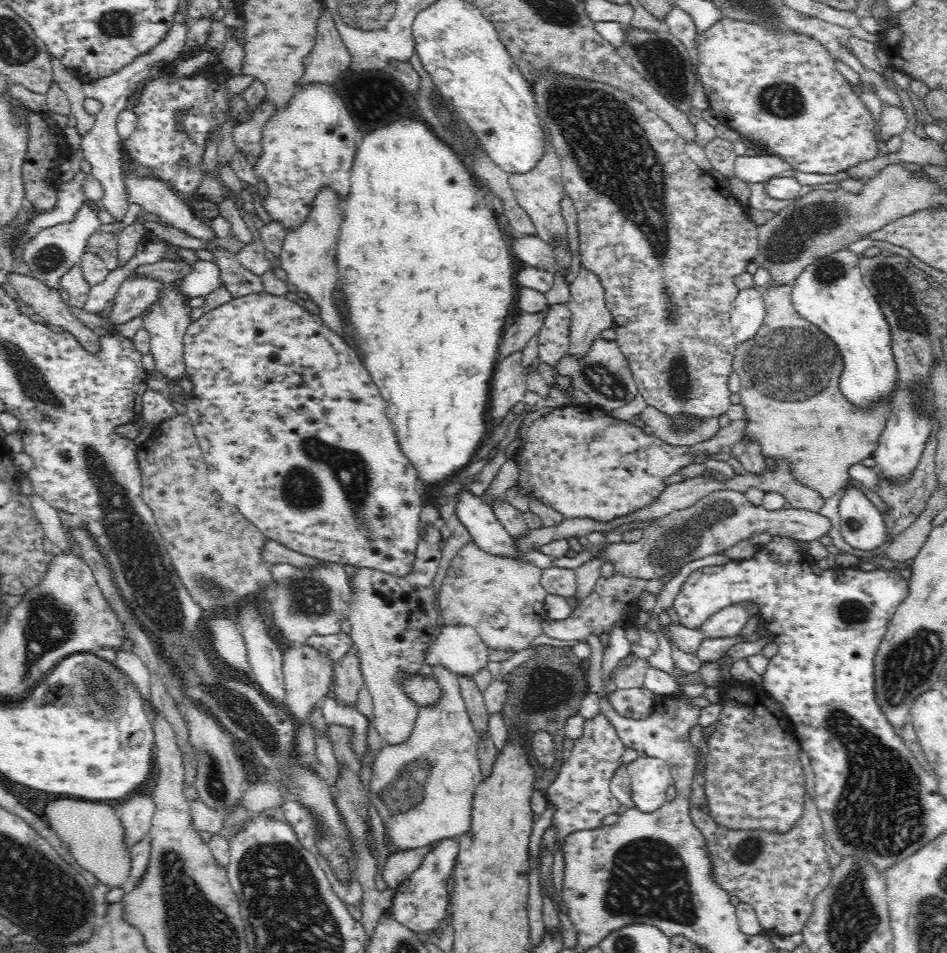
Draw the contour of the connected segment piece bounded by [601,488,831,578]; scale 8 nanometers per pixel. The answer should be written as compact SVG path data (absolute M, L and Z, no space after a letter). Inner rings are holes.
M729 488L715 490L700 497L692 506L684 506L662 513L657 517L650 518L642 525L640 536L633 541L622 541L608 543L606 548L601 551L609 562L614 565L614 569L625 576L638 576L639 578L654 578L660 575L661 578L671 573L677 572L684 562L695 560L707 556L708 554L718 553L740 538L750 538L752 532L766 529L774 533L790 535L798 541L808 541L826 536L831 529L830 519L818 512L812 512L806 508L788 506L788 508L776 508L776 510L766 510L762 506L753 506L744 496Z

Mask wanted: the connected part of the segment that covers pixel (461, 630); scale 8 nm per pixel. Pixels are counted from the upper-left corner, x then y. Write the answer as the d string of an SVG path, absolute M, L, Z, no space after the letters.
M440 624L424 654L424 660L428 664L442 663L452 672L472 676L488 662L487 649L471 626Z

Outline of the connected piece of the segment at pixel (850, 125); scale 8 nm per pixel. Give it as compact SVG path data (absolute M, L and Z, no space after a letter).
M722 17L716 18L712 24L708 24L706 28L696 30L693 38L693 55L694 66L698 78L702 80L702 84L706 82L706 86L702 86L708 94L708 100L711 108L714 110L718 119L728 128L732 128L734 132L739 132L743 140L753 142L758 148L769 153L774 153L786 159L789 166L794 170L811 173L831 173L840 170L846 170L858 164L863 160L870 160L880 152L884 152L882 143L874 140L871 136L871 128L873 127L873 119L868 113L864 104L860 101L858 90L851 86L846 79L835 69L836 59L834 59L828 51L820 46L815 39L798 34L792 30L784 32L764 30L758 25L750 25L750 22L732 20L732 18Z

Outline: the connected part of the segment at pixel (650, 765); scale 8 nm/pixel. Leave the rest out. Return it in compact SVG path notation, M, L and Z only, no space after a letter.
M640 754L623 763L622 767L636 807L650 810L666 799L665 791L671 778L661 759Z

